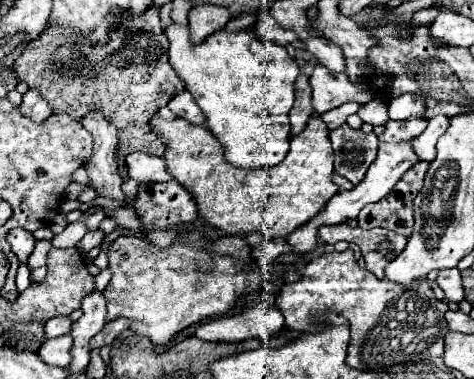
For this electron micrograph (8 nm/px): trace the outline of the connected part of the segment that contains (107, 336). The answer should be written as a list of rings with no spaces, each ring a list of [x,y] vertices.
[[[117,318],[117,320],[111,320],[105,324],[105,328],[91,338],[91,350],[93,348],[103,348],[107,344],[111,344],[123,330],[127,330],[131,326],[131,320],[129,318]]]

